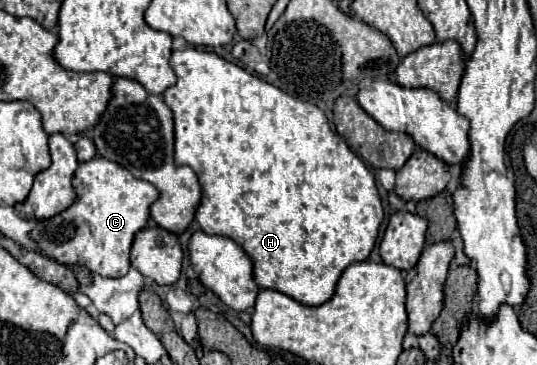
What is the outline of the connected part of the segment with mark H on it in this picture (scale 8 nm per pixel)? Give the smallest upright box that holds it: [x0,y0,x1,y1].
[163,48,385,306]

